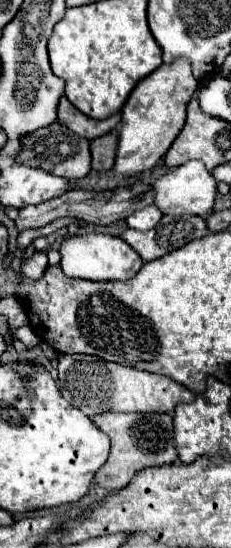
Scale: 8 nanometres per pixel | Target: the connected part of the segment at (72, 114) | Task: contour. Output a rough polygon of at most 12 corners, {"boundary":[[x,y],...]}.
{"boundary":[[66,96],[58,104],[58,122],[84,136],[100,138],[120,124],[120,114],[94,120],[74,108]]}

